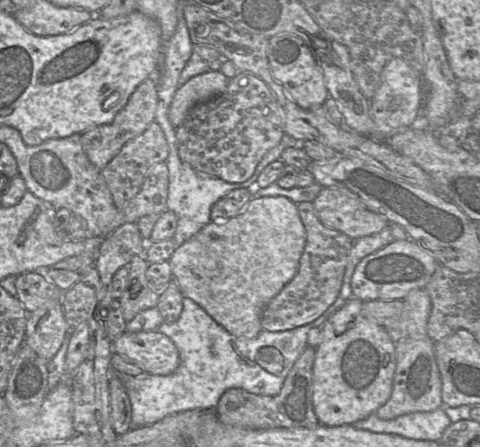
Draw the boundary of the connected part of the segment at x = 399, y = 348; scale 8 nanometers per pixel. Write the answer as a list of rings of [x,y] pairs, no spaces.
[[[429,337],[420,339],[403,339],[395,342],[396,369],[393,387],[388,401],[376,414],[384,420],[397,418],[414,412],[430,412],[443,407],[441,397],[441,377],[436,362],[435,342]]]

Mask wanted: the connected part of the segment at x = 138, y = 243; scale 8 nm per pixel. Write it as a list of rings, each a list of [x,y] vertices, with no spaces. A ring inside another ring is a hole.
[[[137,222],[125,223],[105,237],[97,257],[94,268],[101,278],[99,291],[93,309],[95,315],[99,310],[99,318],[106,320],[106,310],[114,299],[111,281],[114,274],[121,267],[127,266],[133,256],[144,254],[149,243],[140,234]]]

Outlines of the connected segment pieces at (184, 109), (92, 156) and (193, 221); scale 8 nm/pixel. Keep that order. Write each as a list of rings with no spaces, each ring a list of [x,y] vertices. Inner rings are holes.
[[[208,71],[191,78],[176,91],[169,112],[169,119],[174,128],[185,121],[189,111],[196,105],[221,95],[229,83],[220,71]]]
[[[153,79],[141,83],[130,96],[127,104],[109,124],[97,126],[81,134],[84,152],[93,165],[102,169],[110,162],[130,140],[142,134],[155,121],[158,105],[158,89]]]
[[[284,135],[281,142],[263,157],[258,164],[254,175],[247,181],[241,183],[228,183],[219,178],[197,173],[181,160],[179,152],[174,152],[174,145],[169,143],[168,145],[169,156],[166,160],[169,171],[167,211],[172,211],[177,216],[177,226],[172,239],[177,246],[180,246],[199,232],[205,225],[211,222],[211,209],[217,201],[236,189],[245,188],[254,190],[255,182],[262,171],[269,164],[280,160],[285,149],[298,144],[295,143],[293,138],[290,138],[288,135]]]

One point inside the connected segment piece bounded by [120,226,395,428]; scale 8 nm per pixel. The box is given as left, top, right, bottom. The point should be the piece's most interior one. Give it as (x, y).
(212, 360)

